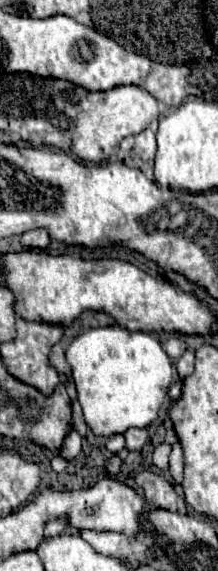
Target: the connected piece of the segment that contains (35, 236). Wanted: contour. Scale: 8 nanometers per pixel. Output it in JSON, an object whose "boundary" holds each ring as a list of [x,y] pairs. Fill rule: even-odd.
{"boundary":[[[32,229],[32,231],[26,231],[26,233],[20,237],[20,241],[22,241],[24,247],[46,249],[48,243],[50,243],[50,235],[48,235],[48,231],[44,231],[44,229]]]}

